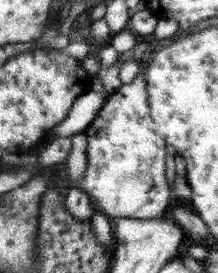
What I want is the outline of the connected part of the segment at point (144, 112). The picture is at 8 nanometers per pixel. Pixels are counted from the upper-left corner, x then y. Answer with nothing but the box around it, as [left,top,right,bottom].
[78,72,172,218]

